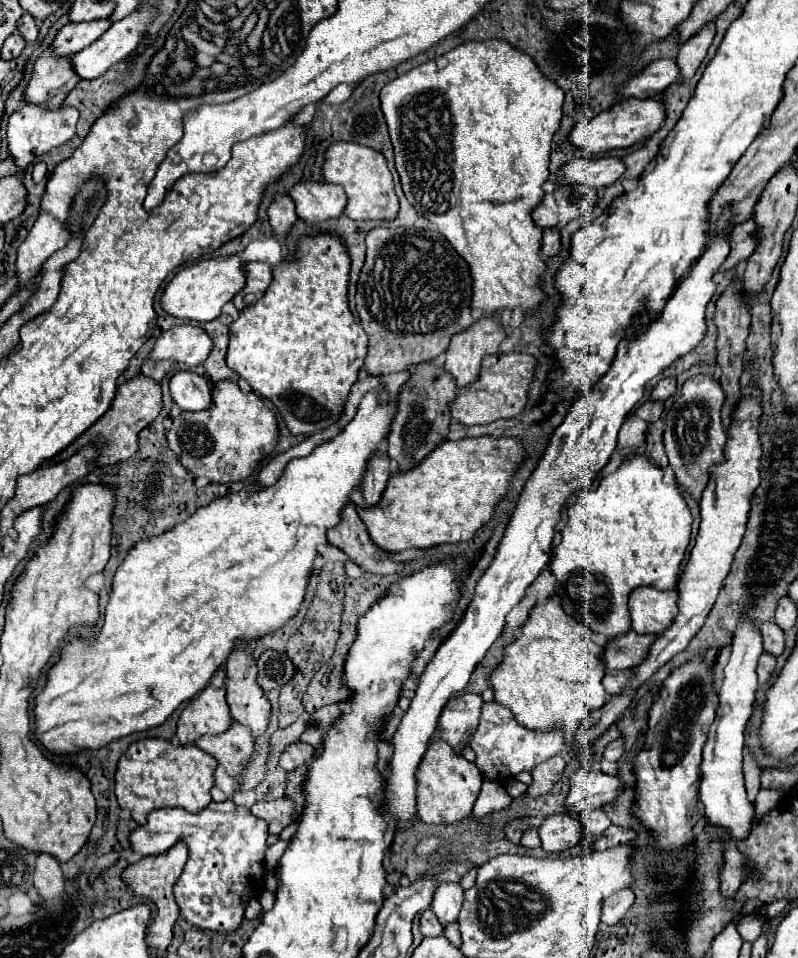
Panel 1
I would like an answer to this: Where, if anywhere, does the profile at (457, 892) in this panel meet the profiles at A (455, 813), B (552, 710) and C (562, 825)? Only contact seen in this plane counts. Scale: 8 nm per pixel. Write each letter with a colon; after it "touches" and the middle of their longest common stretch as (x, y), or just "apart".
A: apart
B: apart
C: apart

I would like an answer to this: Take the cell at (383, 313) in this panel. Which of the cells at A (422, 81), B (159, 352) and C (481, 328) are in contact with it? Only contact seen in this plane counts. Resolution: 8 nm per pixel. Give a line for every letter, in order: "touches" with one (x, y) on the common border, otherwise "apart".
A: touches (462, 257)
B: apart
C: touches (458, 332)

